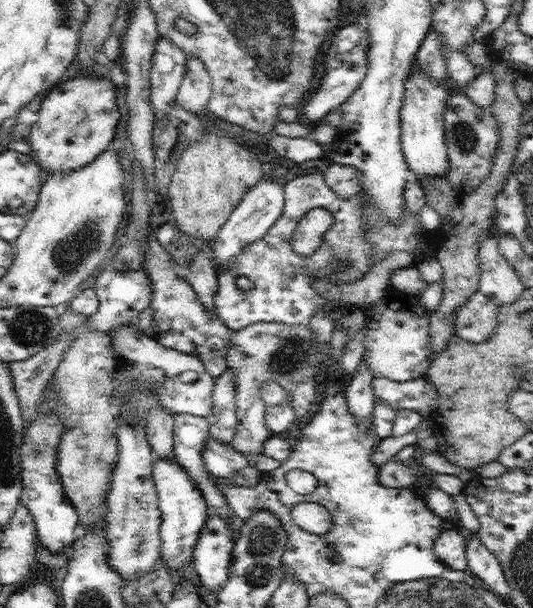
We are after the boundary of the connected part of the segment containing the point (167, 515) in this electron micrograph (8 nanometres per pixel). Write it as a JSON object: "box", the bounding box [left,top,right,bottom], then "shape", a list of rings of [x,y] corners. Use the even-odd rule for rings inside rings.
{"box":[154,455,209,578],"shape":[[[174,455],[154,460],[154,480],[161,514],[160,554],[177,578],[175,571],[183,568],[194,556],[195,546],[208,520],[209,509],[185,469],[178,466]]]}

